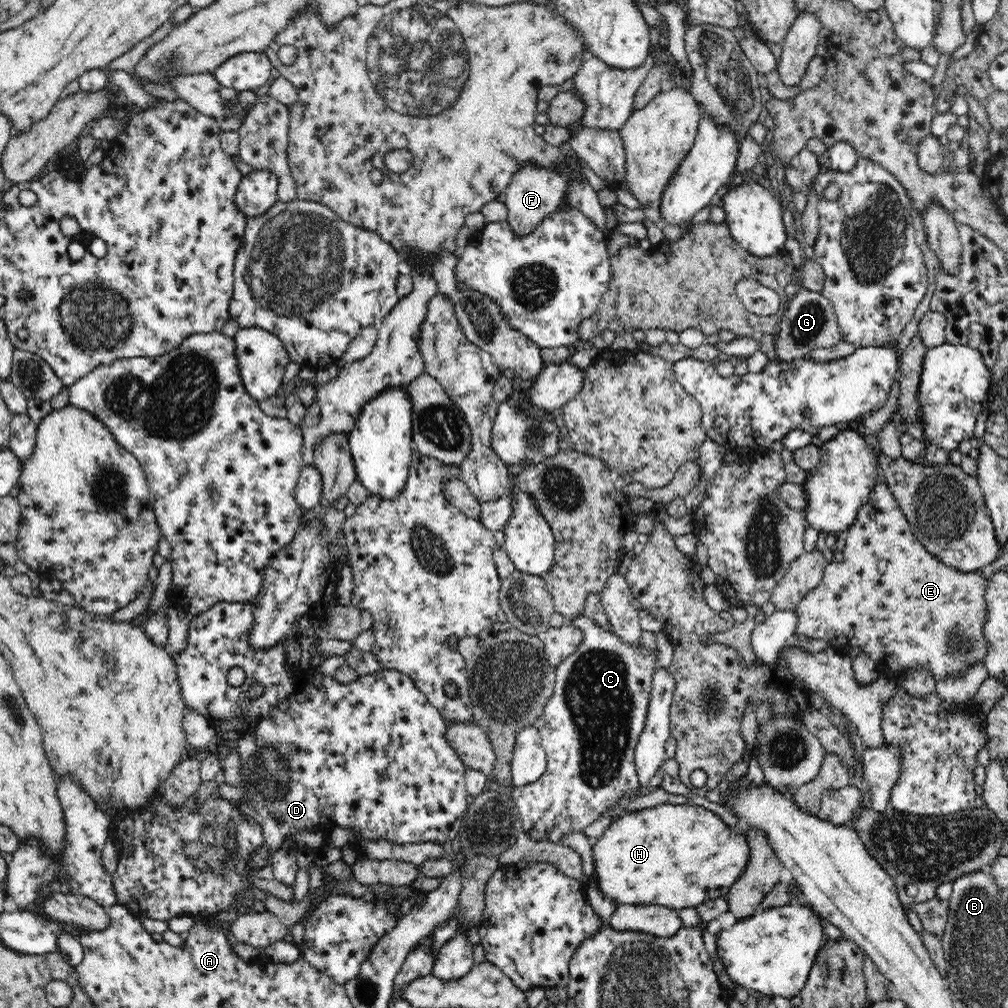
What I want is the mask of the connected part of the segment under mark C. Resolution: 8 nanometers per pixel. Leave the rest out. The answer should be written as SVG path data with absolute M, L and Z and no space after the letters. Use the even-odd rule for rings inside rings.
M576 614L566 621L580 629L582 642L566 660L556 668L552 696L544 706L544 726L539 729L541 746L547 755L544 774L527 786L514 787L510 796L521 818L522 832L532 841L560 844L569 834L581 832L598 821L607 809L612 809L618 798L629 790L640 788L635 770L635 752L639 734L644 728L647 708L651 697L651 682L656 655L643 645L630 646L604 626L598 626L585 614Z

